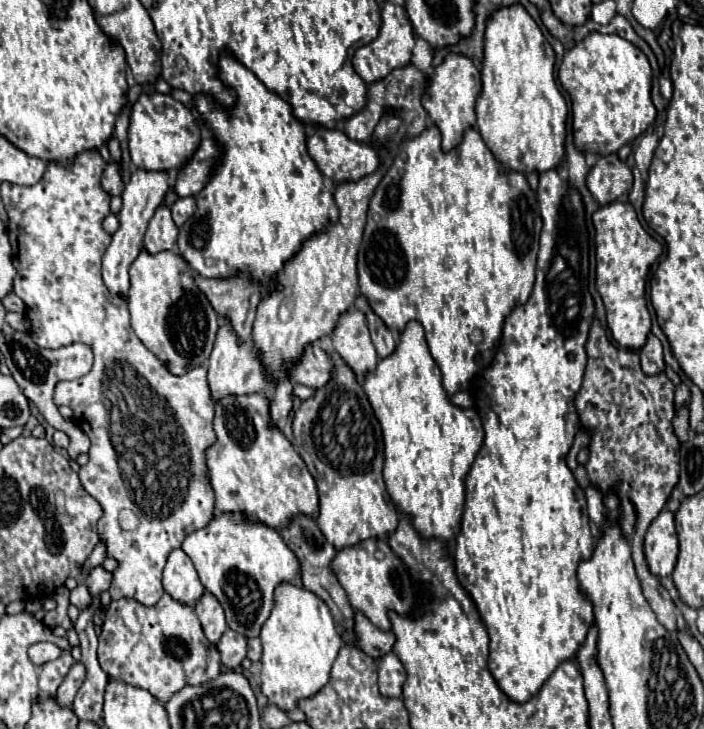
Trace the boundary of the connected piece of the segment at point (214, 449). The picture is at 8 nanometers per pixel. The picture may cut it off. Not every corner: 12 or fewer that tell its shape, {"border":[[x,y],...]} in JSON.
{"border":[[265,395],[215,401],[215,511],[317,515],[315,479]]}

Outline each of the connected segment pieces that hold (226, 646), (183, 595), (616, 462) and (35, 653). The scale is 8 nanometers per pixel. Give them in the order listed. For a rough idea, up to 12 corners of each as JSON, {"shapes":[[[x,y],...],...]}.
{"shapes":[[[227,629],[219,639],[221,661],[239,669],[247,655],[247,639]],[[183,549],[171,551],[163,569],[165,591],[187,605],[205,587]],[[597,319],[575,399],[593,487],[637,511],[643,595],[677,631],[643,555],[679,481],[675,387]],[[53,643],[31,645],[29,659],[41,665],[57,659],[61,649]]]}

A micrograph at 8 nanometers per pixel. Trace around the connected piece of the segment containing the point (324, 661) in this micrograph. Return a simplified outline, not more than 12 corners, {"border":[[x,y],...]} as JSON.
{"border":[[275,587],[261,689],[279,709],[315,695],[343,645],[323,599]]}

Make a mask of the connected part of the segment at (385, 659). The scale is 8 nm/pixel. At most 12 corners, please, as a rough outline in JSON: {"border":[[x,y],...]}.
{"border":[[395,653],[377,659],[379,691],[401,697],[407,673]]}

